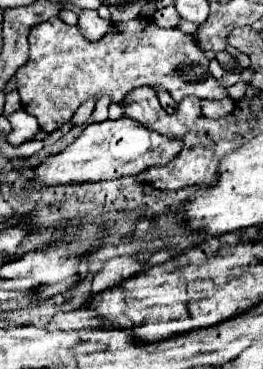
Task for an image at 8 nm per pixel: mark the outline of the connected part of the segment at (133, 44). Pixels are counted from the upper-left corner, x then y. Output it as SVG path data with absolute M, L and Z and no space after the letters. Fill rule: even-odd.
M58 16L36 24L28 36L30 58L16 72L22 108L36 116L42 130L56 130L70 122L72 114L90 98L110 96L120 102L138 86L166 88L176 102L184 96L220 100L226 90L208 72L206 54L194 44L194 36L178 28L160 28L152 18L134 18L112 24L110 32L96 42L82 36L78 26L64 24Z

